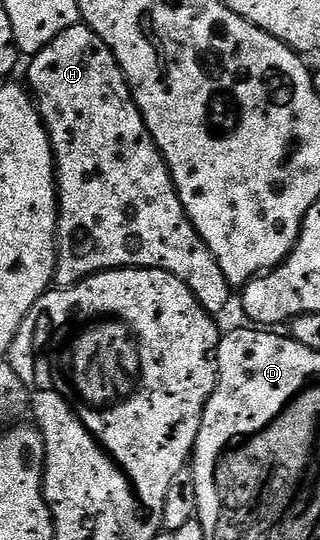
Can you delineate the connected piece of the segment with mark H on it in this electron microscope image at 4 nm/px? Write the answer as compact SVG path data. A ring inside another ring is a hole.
M81 23L62 31L31 61L27 84L38 102L40 117L52 141L52 152L56 154L58 205L62 212L58 217L55 284L68 289L107 269L161 269L182 279L207 313L219 315L232 293L234 297L233 286L222 275L222 267L218 267L186 215L172 173L146 127L132 86L114 51L95 31Z

